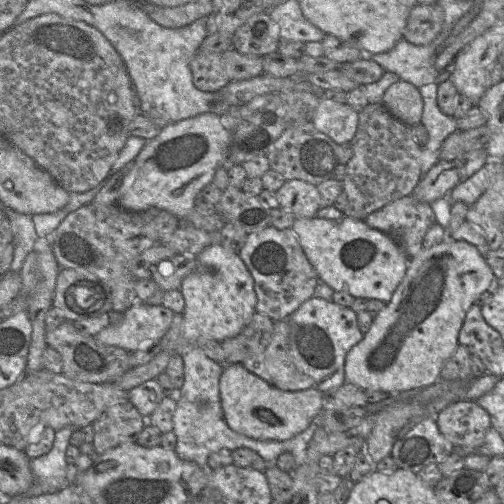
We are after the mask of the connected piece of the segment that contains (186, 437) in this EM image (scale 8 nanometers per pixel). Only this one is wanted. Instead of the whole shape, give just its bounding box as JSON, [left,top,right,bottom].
[173,345,318,468]

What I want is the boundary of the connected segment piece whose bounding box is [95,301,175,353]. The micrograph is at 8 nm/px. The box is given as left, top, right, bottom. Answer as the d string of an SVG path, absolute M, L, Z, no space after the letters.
M137 301L95 338L106 345L136 352L157 343L171 325L174 312L164 306Z

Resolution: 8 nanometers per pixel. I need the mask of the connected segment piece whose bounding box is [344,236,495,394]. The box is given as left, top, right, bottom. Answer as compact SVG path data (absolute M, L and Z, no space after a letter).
M448 237L437 245L422 249L408 260L408 266L391 300L373 318L368 332L353 346L345 358L346 383L362 390L379 390L389 394L420 390L435 383L445 362L459 346L458 336L466 313L477 297L485 291L494 290L495 276L481 250L465 241Z

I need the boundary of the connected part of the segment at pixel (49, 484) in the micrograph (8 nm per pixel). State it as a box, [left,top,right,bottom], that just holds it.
[27,427,79,495]

